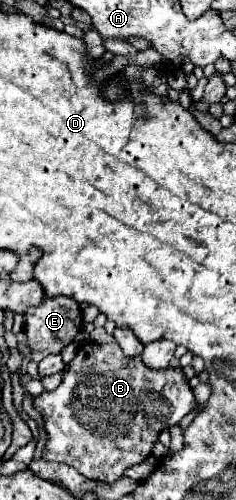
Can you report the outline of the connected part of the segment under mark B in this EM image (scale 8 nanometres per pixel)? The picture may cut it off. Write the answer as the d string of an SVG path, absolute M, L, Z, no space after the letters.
M87 343L79 347L61 385L55 391L45 391L35 397L33 407L45 417L47 443L43 459L71 465L87 479L101 483L115 483L127 467L147 461L163 429L179 425L179 421L193 411L201 411L181 369L167 367L165 371L153 371L141 357L125 357L117 343Z

